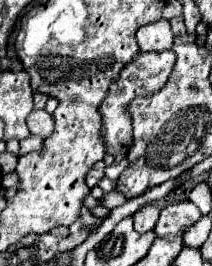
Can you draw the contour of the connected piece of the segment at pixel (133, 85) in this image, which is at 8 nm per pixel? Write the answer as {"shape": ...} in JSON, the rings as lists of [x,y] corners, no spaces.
{"shape":[[[166,50],[166,52],[146,52],[146,54],[138,54],[136,60],[132,60],[130,64],[124,66],[124,70],[120,72],[120,78],[116,78],[110,84],[108,96],[102,104],[102,122],[104,122],[104,140],[106,140],[106,148],[108,154],[118,156],[118,154],[128,154],[128,150],[132,148],[132,120],[128,114],[130,108],[130,100],[138,98],[138,96],[152,96],[152,92],[158,92],[160,88],[164,88],[172,68],[174,68],[174,50]]]}

